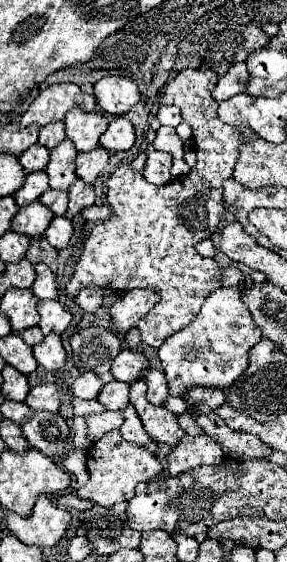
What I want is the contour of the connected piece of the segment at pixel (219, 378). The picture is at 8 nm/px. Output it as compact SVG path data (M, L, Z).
M241 285L213 291L197 317L179 333L171 335L159 349L169 393L177 395L195 385L227 389L247 367L251 347L261 341L261 329L253 323L249 309L241 301Z

